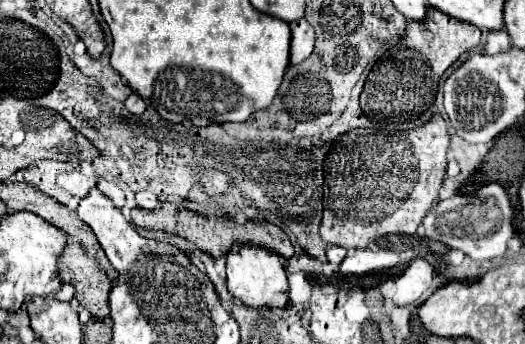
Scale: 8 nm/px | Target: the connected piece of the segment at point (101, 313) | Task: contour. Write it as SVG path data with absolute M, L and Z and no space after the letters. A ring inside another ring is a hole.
M68 244L64 248L60 258L60 276L76 288L76 300L94 318L106 320L110 316L108 294L112 290L112 282L96 260L86 256L80 244Z

